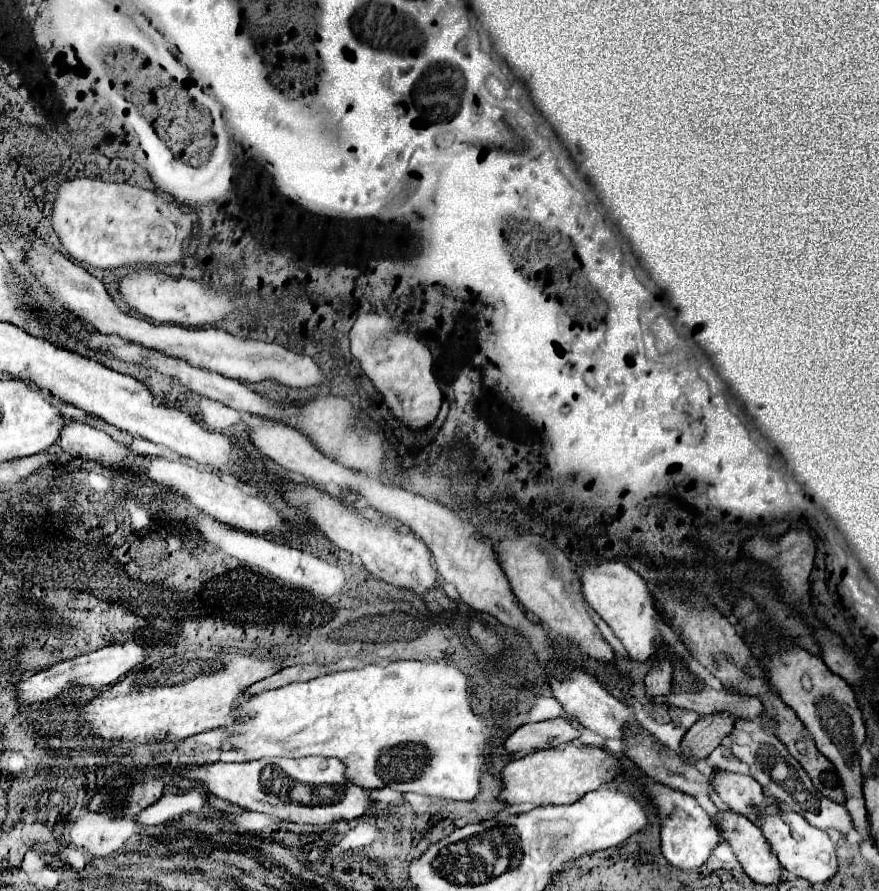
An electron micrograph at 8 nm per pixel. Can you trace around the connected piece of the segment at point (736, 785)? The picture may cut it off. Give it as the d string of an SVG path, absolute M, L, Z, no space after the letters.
M717 769L711 783L723 805L727 805L739 815L757 817L761 807L777 805L775 799L763 795L761 785L751 775Z

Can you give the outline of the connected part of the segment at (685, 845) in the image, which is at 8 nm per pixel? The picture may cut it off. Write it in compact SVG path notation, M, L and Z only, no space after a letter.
M647 777L635 779L635 787L641 789L641 793L649 799L649 803L655 807L659 825L661 825L661 849L663 857L677 869L699 869L711 855L711 849L721 841L719 827L709 817L709 813L687 793L675 791L661 783L649 783Z

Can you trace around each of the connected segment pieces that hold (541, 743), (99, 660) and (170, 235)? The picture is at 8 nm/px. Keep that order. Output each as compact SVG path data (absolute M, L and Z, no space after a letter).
M565 717L551 719L551 721L539 721L519 727L515 733L511 733L503 747L509 755L521 757L527 755L531 749L545 749L545 747L557 747L561 743L569 743L577 739L581 733L569 725Z
M127 641L123 645L109 645L99 651L89 653L89 655L81 655L71 661L57 663L45 671L31 675L29 679L21 681L15 689L17 701L21 705L35 705L35 703L45 703L49 699L61 695L63 687L105 687L105 685L111 685L117 679L121 679L129 669L133 669L137 663L141 663L145 659L145 651L147 649L143 645L139 645L135 641Z
M65 179L57 187L49 219L69 257L101 269L117 269L117 267L139 269L139 267L157 267L159 263L181 261L185 255L183 243L191 237L195 213L193 209L183 211L167 197L145 191L141 187L131 187L125 183L121 185L105 183L97 179Z

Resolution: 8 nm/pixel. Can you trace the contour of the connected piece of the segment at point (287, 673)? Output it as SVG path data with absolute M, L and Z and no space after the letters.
M295 665L295 667L287 667L287 669L281 669L281 671L273 673L271 677L265 677L263 681L255 683L253 687L249 687L247 695L257 695L257 693L267 691L267 689L277 689L277 687L281 687L285 683L307 681L307 679L319 677L323 673L325 673L323 665Z

